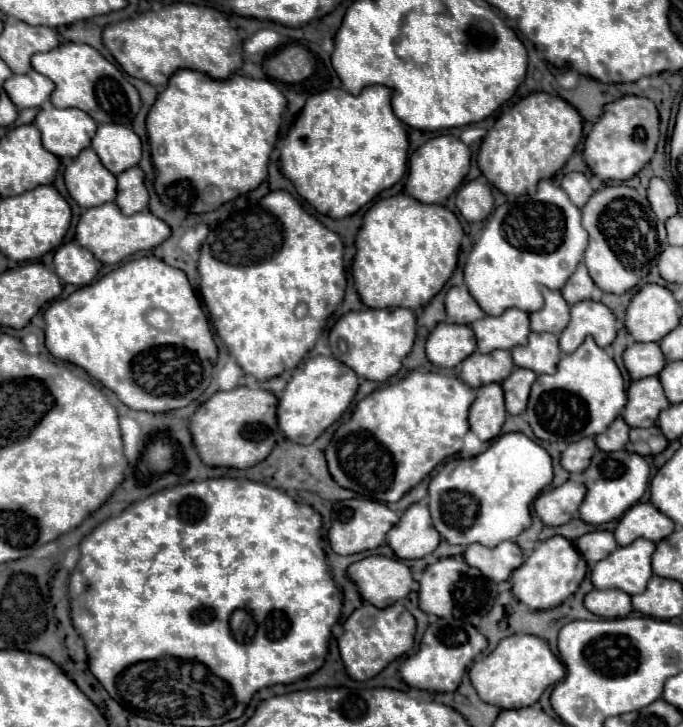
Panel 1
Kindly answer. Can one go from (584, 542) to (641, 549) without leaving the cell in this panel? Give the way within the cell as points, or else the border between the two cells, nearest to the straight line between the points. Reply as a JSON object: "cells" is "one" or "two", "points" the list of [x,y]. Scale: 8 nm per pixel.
{"cells":"two","points":[[590,567],[592,565],[595,565],[597,562],[600,562],[603,558],[608,558],[609,554],[612,554],[615,550],[617,550],[618,546]]}

